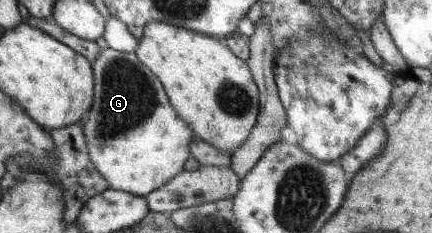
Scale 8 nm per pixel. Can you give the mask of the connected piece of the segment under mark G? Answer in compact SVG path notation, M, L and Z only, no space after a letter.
M102 49L97 59L92 61L92 68L94 99L82 121L90 161L109 183L109 190L145 198L184 170L185 162L191 158L192 129L169 107L170 101L161 87L162 83L155 79L135 53Z

